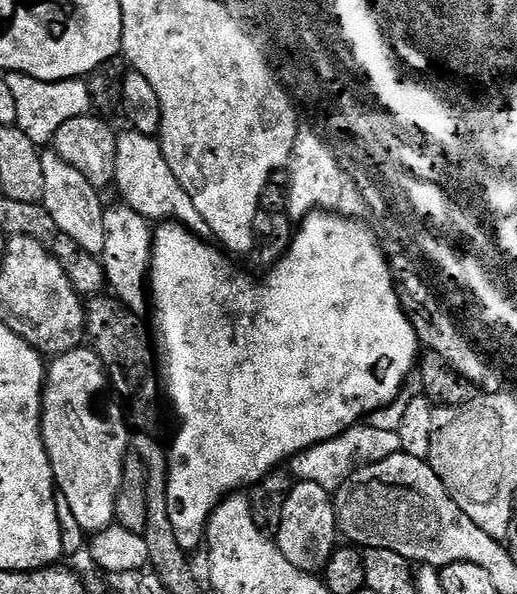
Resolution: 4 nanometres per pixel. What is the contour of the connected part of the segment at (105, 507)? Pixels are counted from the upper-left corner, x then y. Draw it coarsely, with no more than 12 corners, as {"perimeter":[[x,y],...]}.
{"perimeter":[[92,347],[52,357],[41,437],[86,534],[114,523],[131,452]]}

